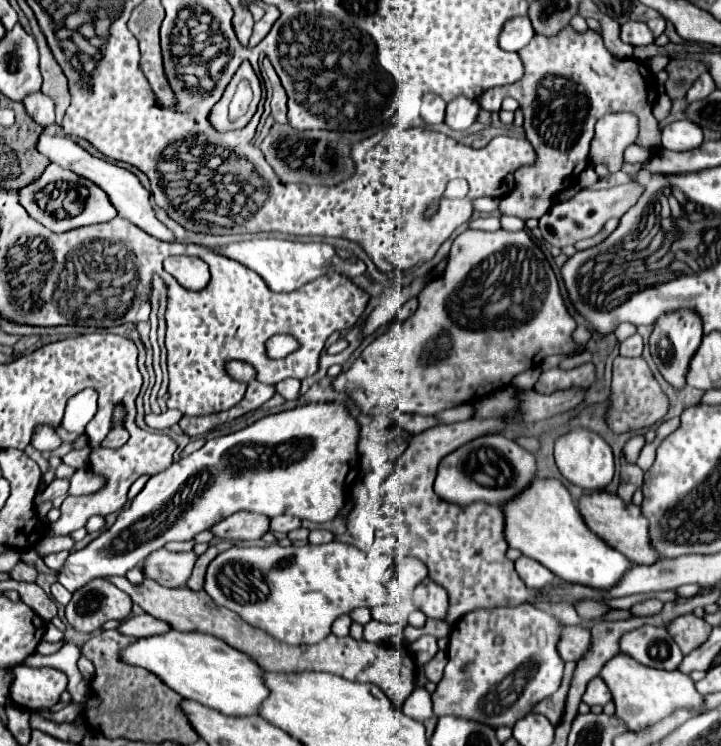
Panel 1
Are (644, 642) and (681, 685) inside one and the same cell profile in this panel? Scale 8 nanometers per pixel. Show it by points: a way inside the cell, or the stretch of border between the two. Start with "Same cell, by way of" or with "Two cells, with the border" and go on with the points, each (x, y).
Two cells, with the border (620, 653), (627, 654), (640, 662), (640, 664), (645, 664), (652, 668), (678, 671)

